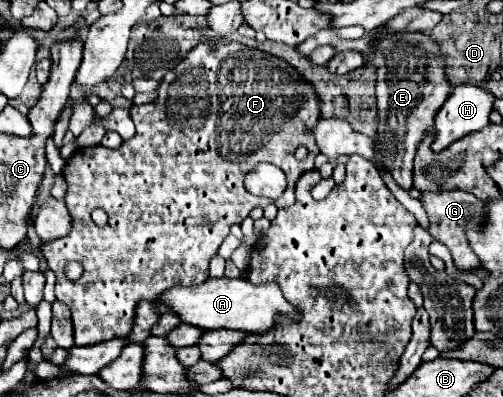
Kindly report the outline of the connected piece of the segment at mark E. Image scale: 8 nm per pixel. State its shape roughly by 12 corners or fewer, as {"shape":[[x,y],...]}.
{"shape":[[318,31],[296,47],[360,51],[376,67],[378,159],[412,189],[416,149],[452,87],[426,33],[370,47]]}

